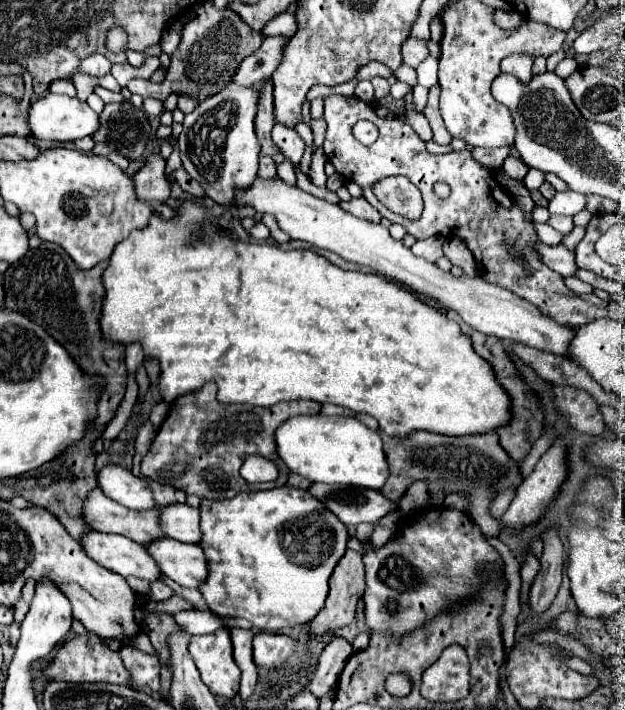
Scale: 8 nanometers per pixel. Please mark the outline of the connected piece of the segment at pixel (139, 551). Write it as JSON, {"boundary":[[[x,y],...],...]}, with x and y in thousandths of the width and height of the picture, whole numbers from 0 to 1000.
{"boundary":[[[146,748],[142,754],[133,754],[133,776],[158,796],[197,813],[222,813],[248,821],[261,810],[235,773],[203,756]]]}

